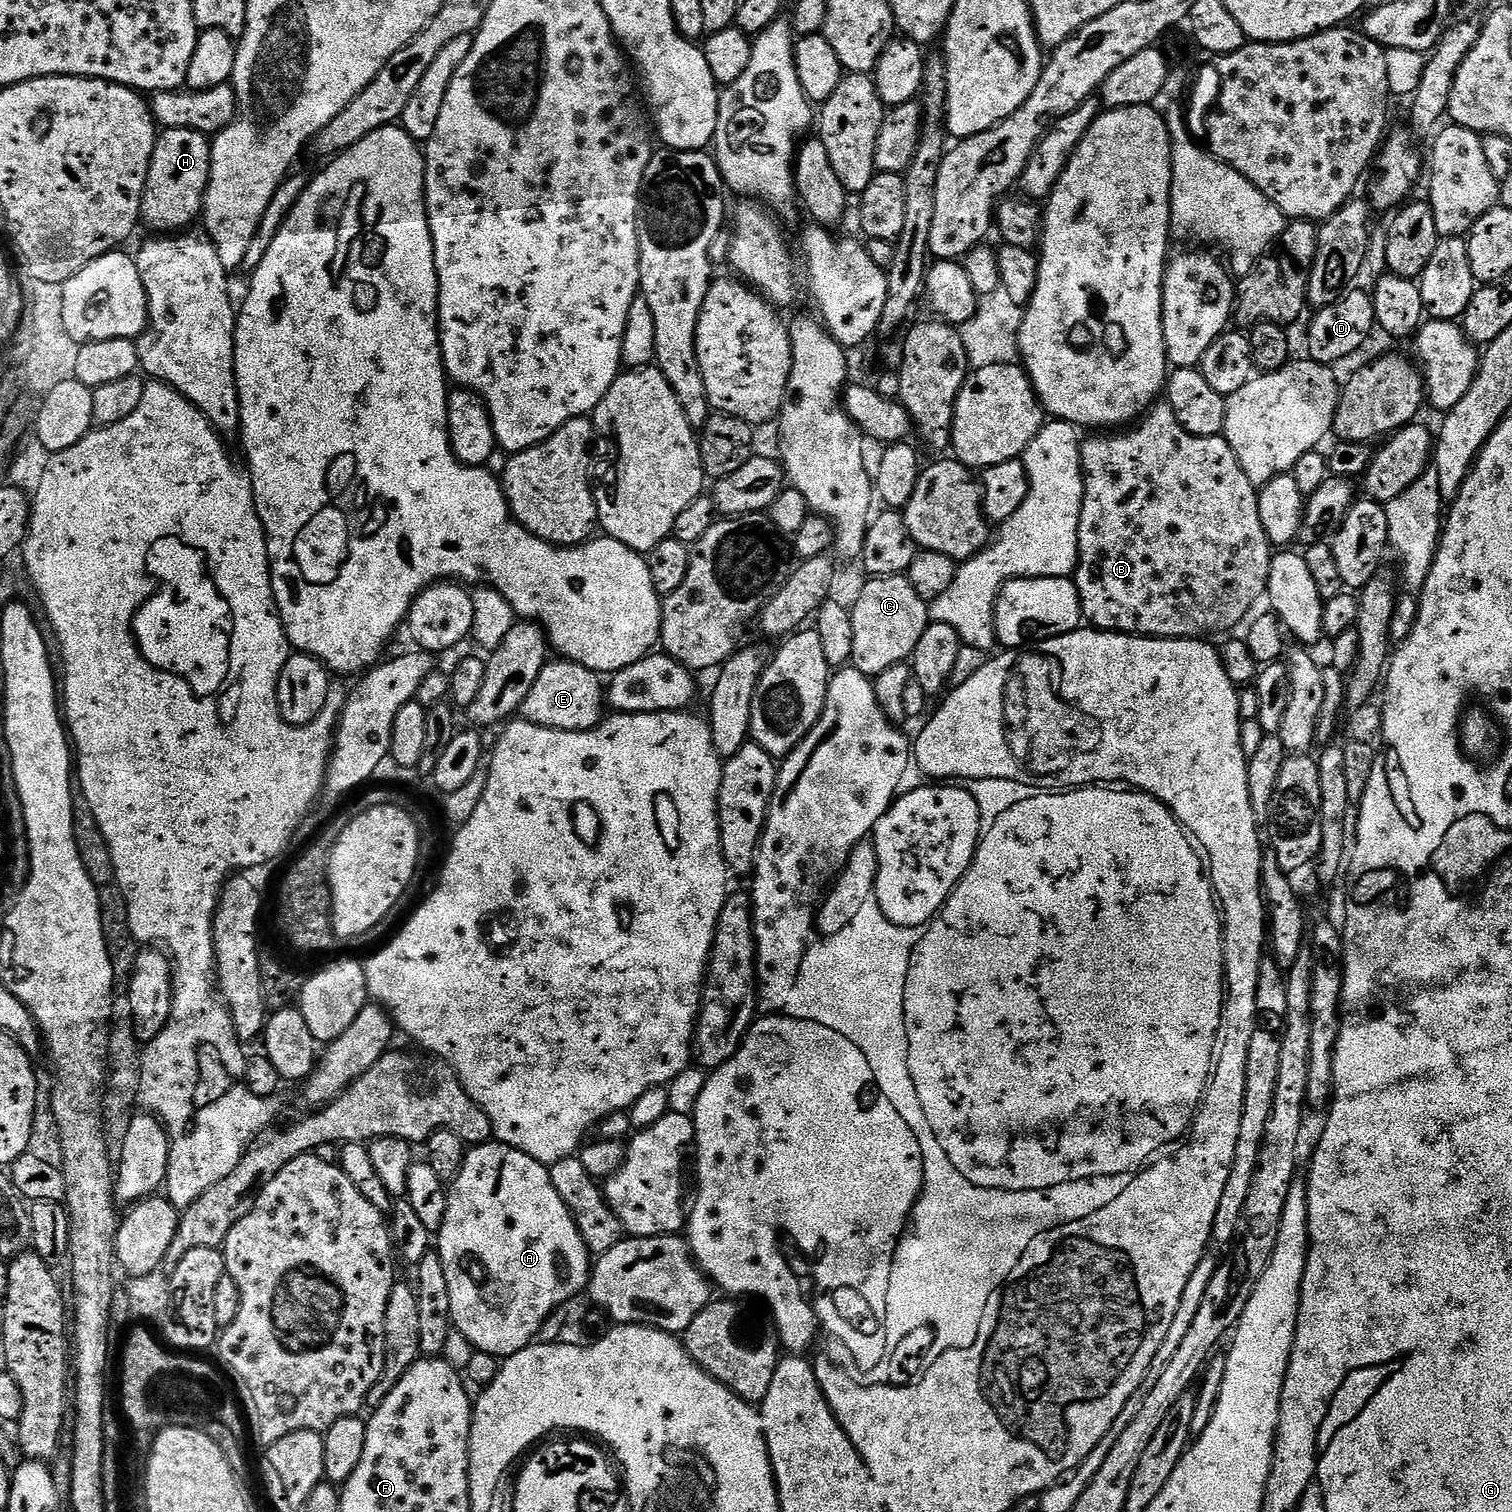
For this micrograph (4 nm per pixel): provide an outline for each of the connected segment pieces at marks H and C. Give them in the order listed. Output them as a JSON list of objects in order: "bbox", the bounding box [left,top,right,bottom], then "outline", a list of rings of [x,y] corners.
[{"bbox":[142,129,213,234],"outline":[[[163,129],[157,135],[154,154],[150,158],[150,170],[144,187],[144,203],[142,205],[142,220],[149,224],[156,234],[179,234],[191,229],[192,224],[201,219],[204,211],[204,196],[208,192],[210,178],[210,162],[212,161],[213,145],[209,137],[194,130]]]},{"bbox":[850,575,930,678],"outline":[[[907,575],[873,576],[865,579],[864,589],[856,596],[856,605],[851,605],[854,644],[850,661],[863,676],[874,678],[890,666],[903,664],[918,646],[918,638],[930,623],[930,608],[925,600],[918,598]]]}]

